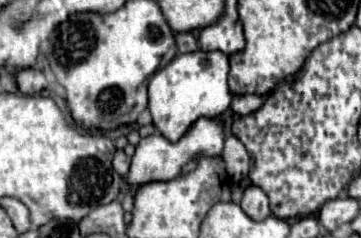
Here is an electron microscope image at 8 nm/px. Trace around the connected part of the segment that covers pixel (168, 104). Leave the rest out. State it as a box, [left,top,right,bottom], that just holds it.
[148,50,232,142]

